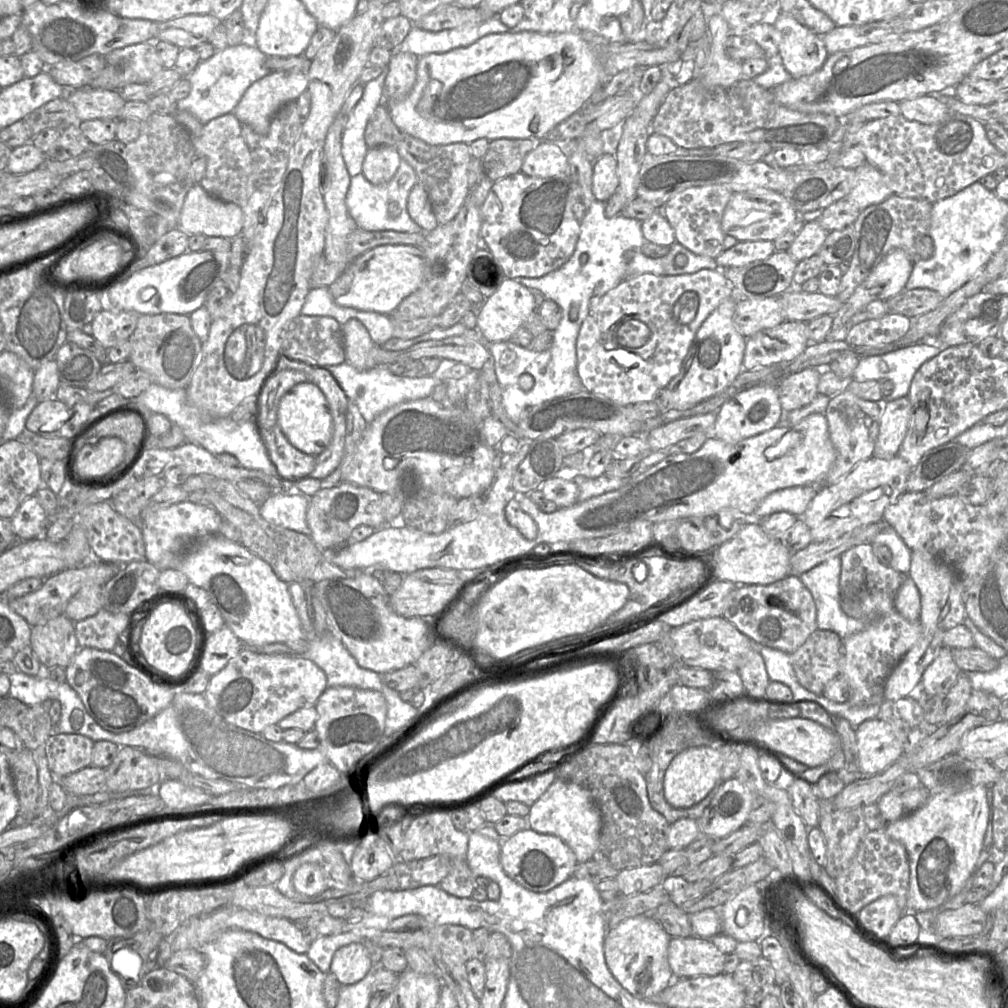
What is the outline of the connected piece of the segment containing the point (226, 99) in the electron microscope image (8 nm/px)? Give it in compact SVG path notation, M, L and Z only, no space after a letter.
M250 40L216 51L210 59L201 61L187 77L191 90L186 98L176 103L177 111L192 113L203 125L217 117L233 113L246 90L271 73L265 65L266 58Z

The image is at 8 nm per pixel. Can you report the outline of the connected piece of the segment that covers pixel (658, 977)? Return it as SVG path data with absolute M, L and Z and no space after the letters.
M649 914L626 918L607 930L604 939L606 964L619 984L632 996L655 999L674 980L668 963L670 939L657 919Z

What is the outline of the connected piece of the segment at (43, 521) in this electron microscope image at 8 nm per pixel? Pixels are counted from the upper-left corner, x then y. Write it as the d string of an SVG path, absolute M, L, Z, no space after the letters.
M33 495L24 500L11 518L17 540L31 540L41 536L47 528L48 515Z

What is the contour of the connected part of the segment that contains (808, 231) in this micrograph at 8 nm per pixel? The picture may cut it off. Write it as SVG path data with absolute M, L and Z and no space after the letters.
M818 220L805 222L786 251L796 262L807 259L818 253L827 234L828 232L821 227Z

